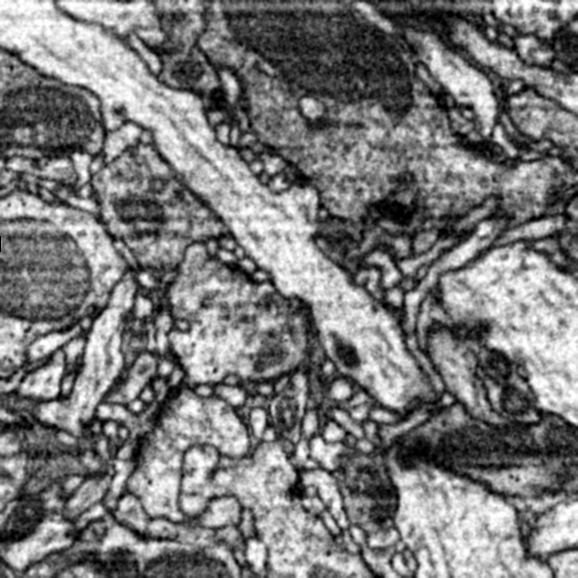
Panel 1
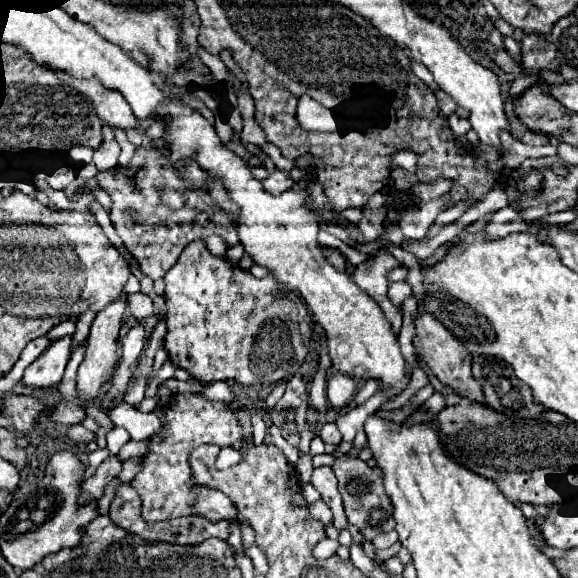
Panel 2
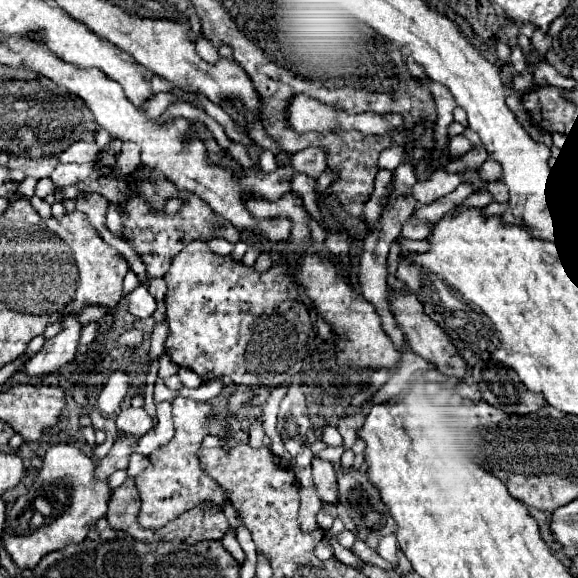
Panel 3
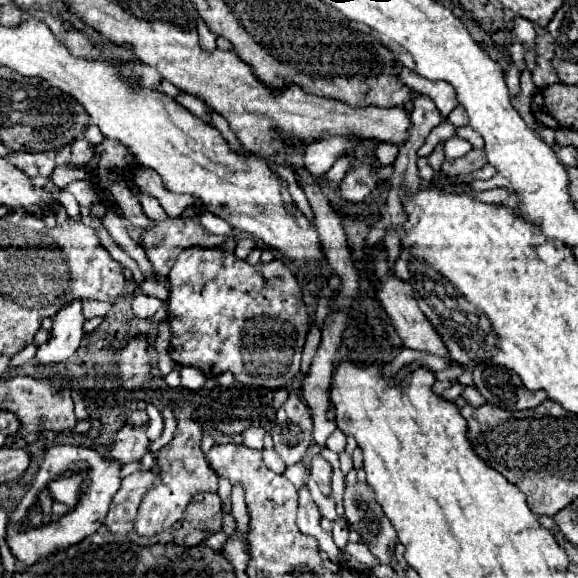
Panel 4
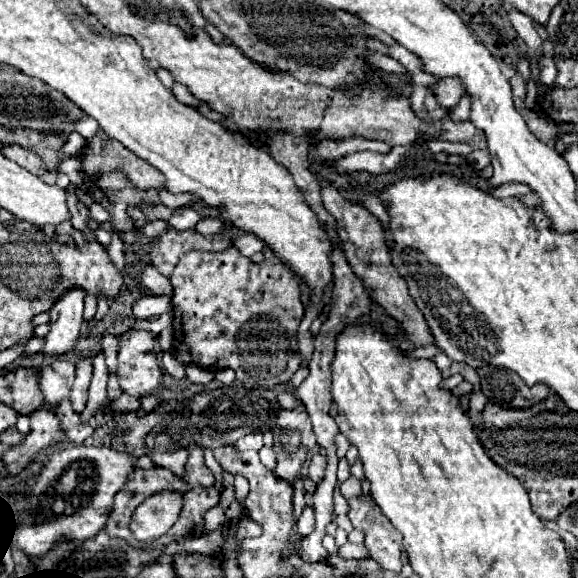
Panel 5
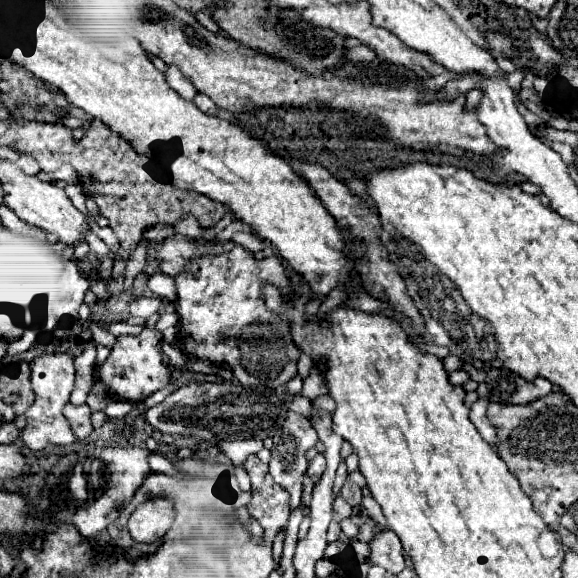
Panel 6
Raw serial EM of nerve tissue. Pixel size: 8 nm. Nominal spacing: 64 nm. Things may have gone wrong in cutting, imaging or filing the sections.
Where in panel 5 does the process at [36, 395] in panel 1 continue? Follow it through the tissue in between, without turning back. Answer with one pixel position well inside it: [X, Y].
[66, 317]

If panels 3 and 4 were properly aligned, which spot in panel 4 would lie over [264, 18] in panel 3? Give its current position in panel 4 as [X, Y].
[264, 18]

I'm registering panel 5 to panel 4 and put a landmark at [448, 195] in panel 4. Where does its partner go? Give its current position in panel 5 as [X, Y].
[448, 195]

